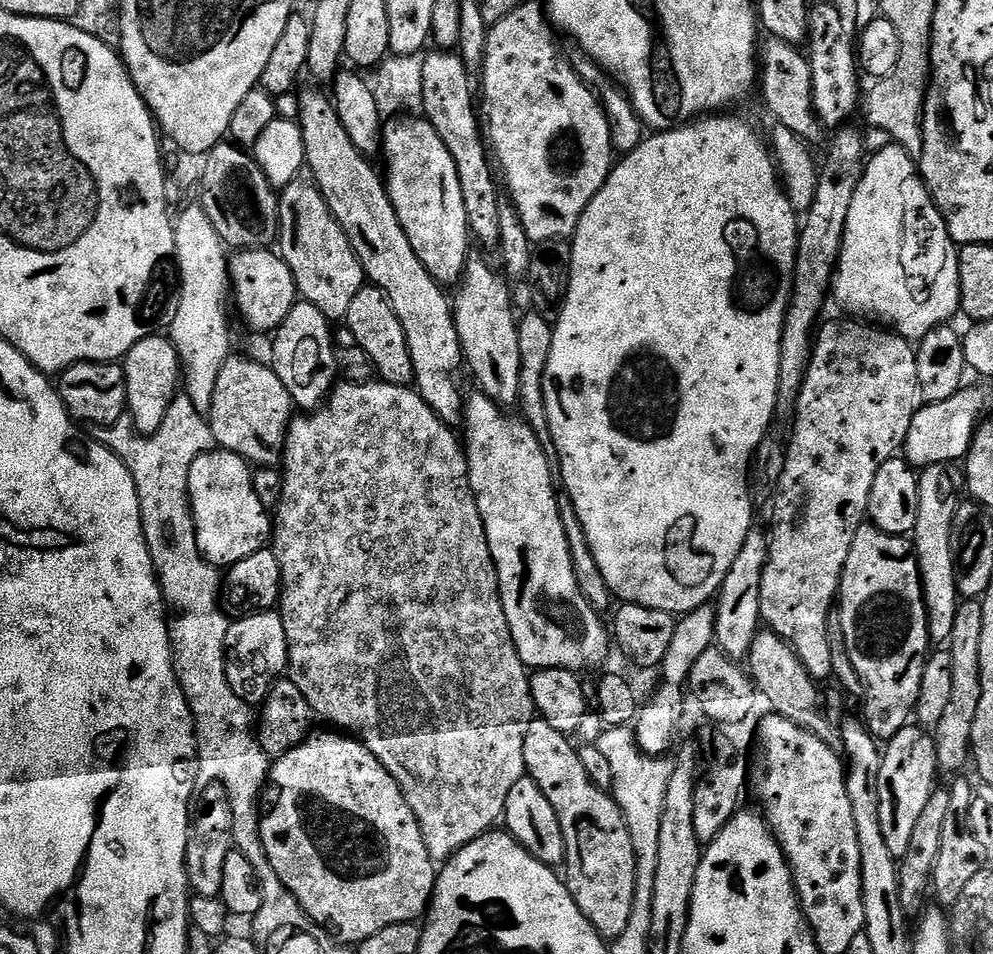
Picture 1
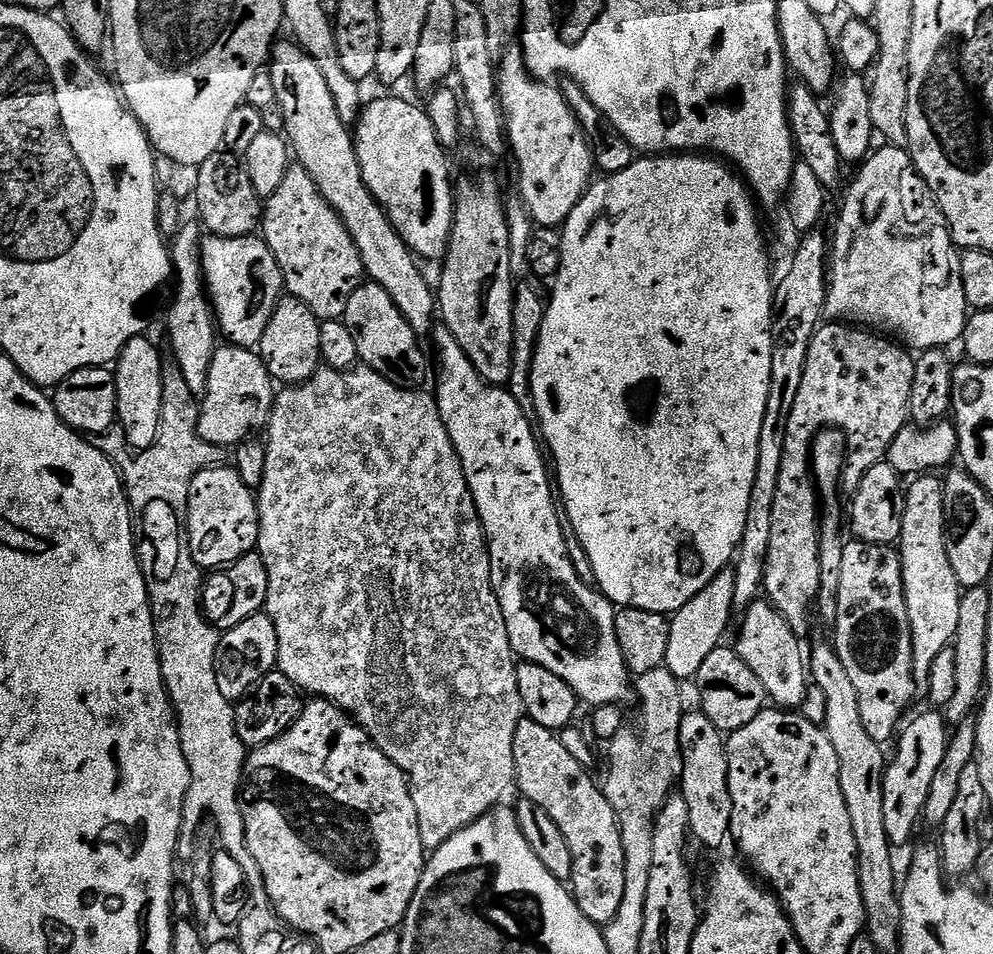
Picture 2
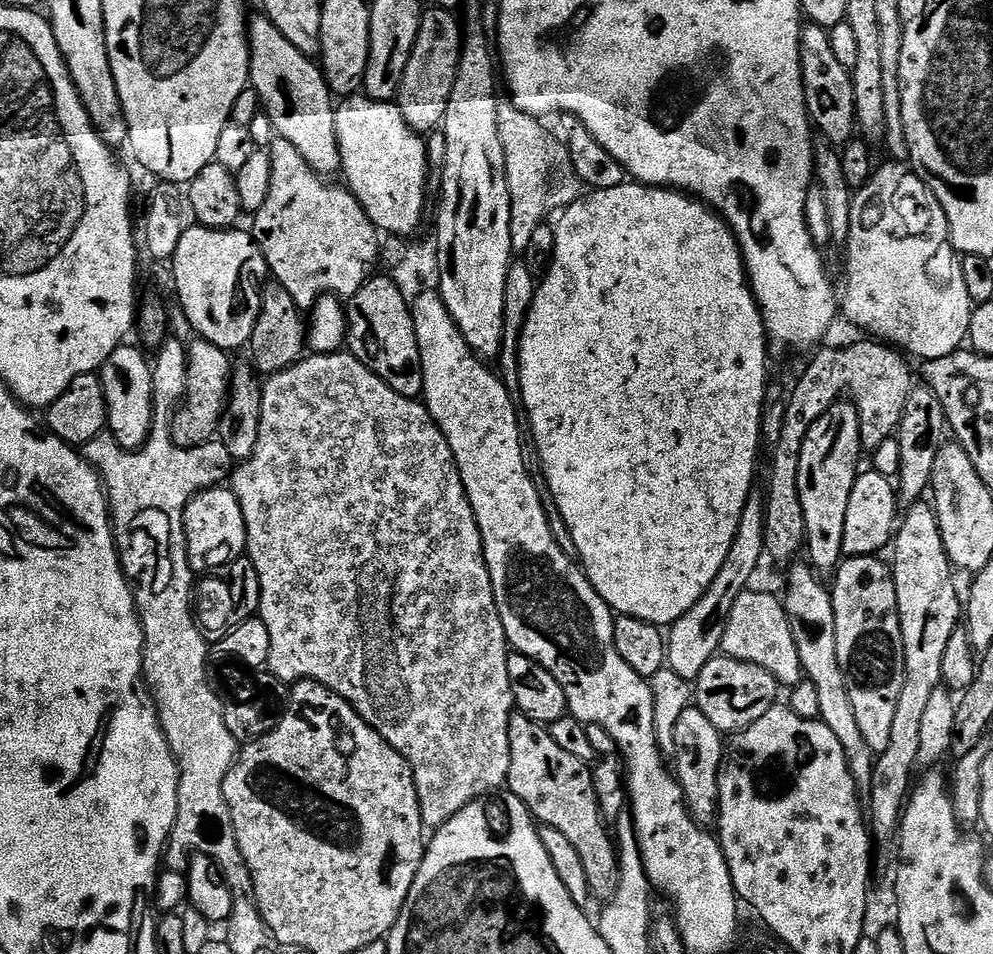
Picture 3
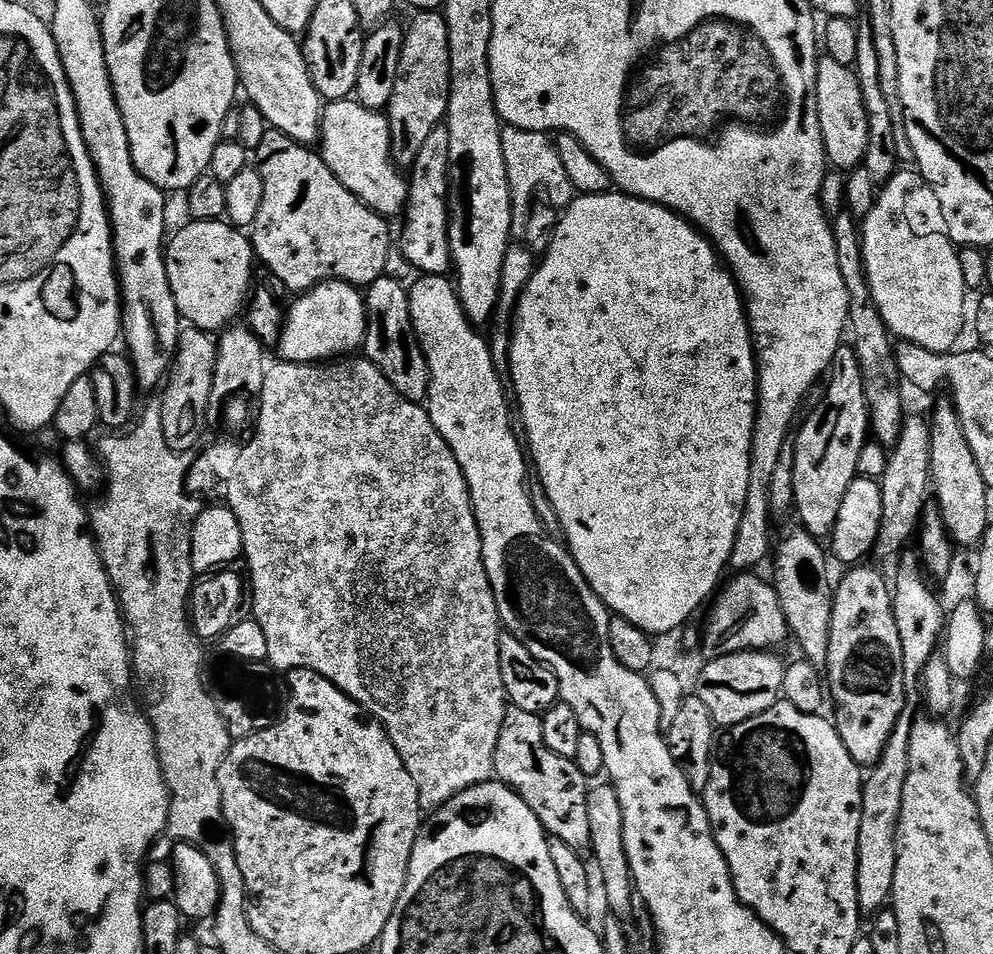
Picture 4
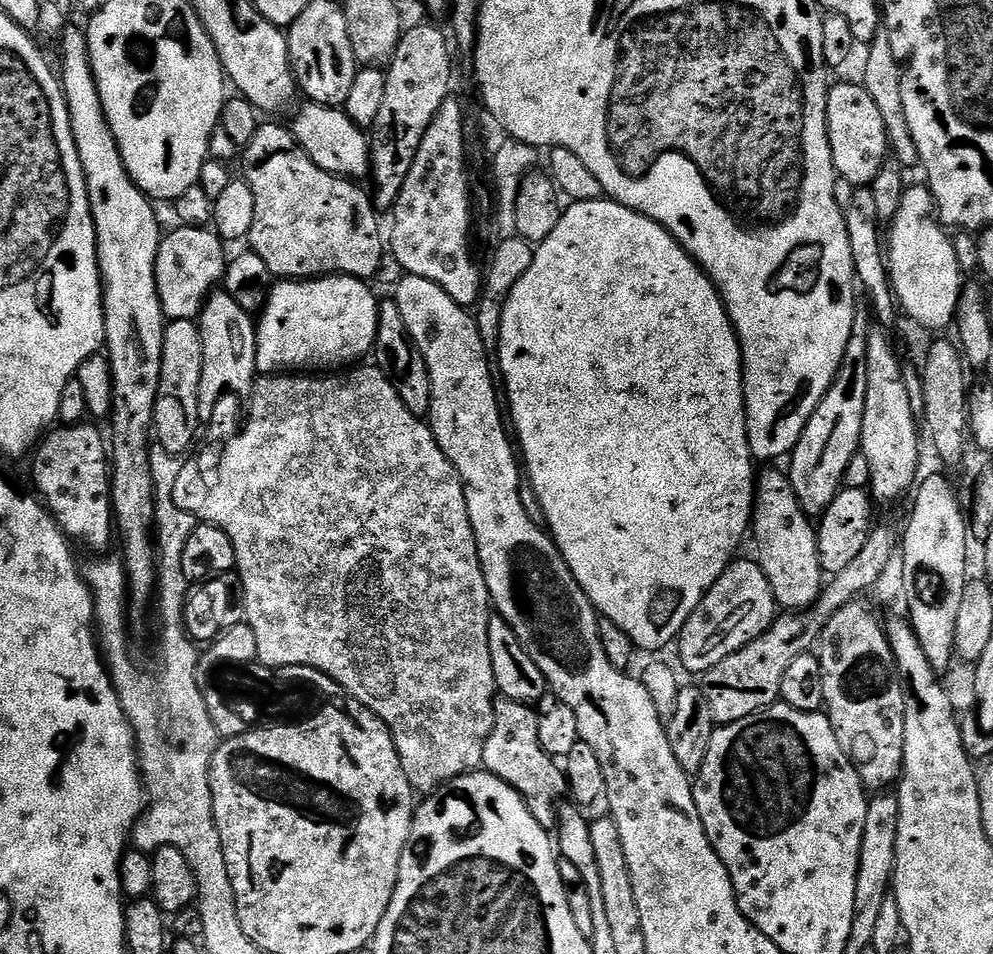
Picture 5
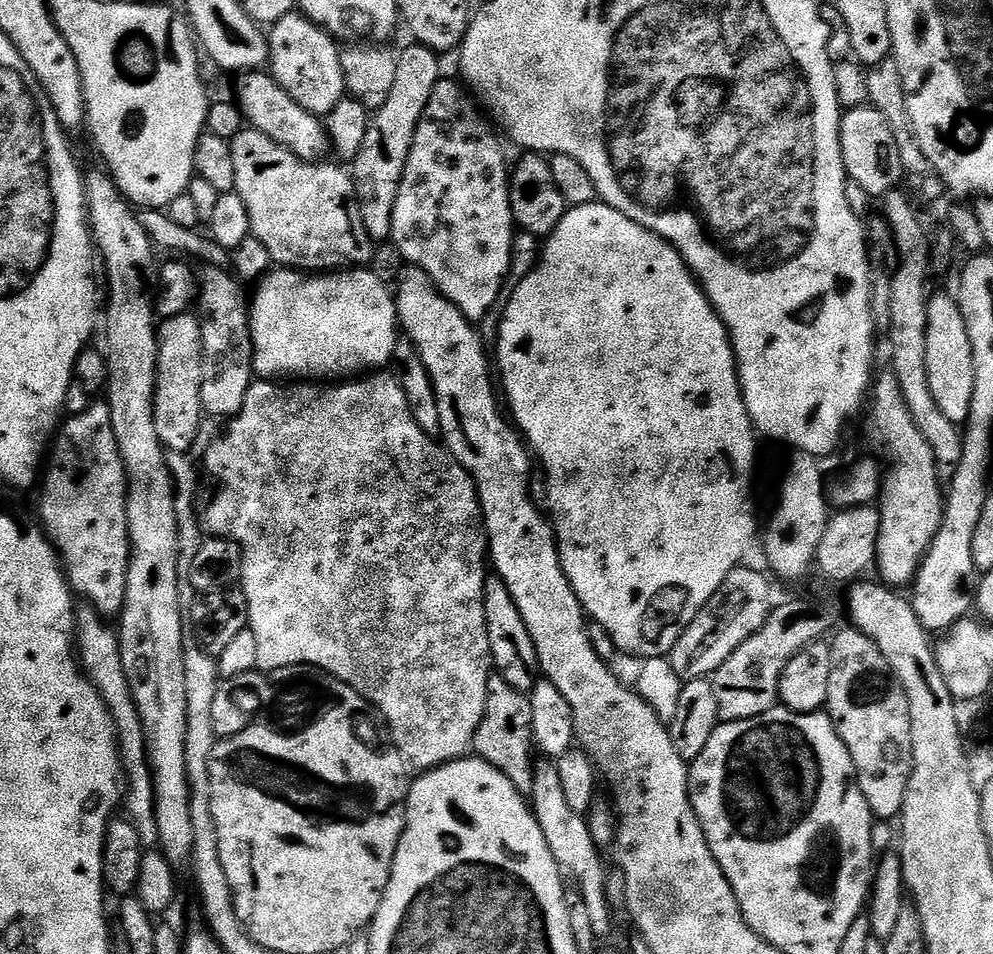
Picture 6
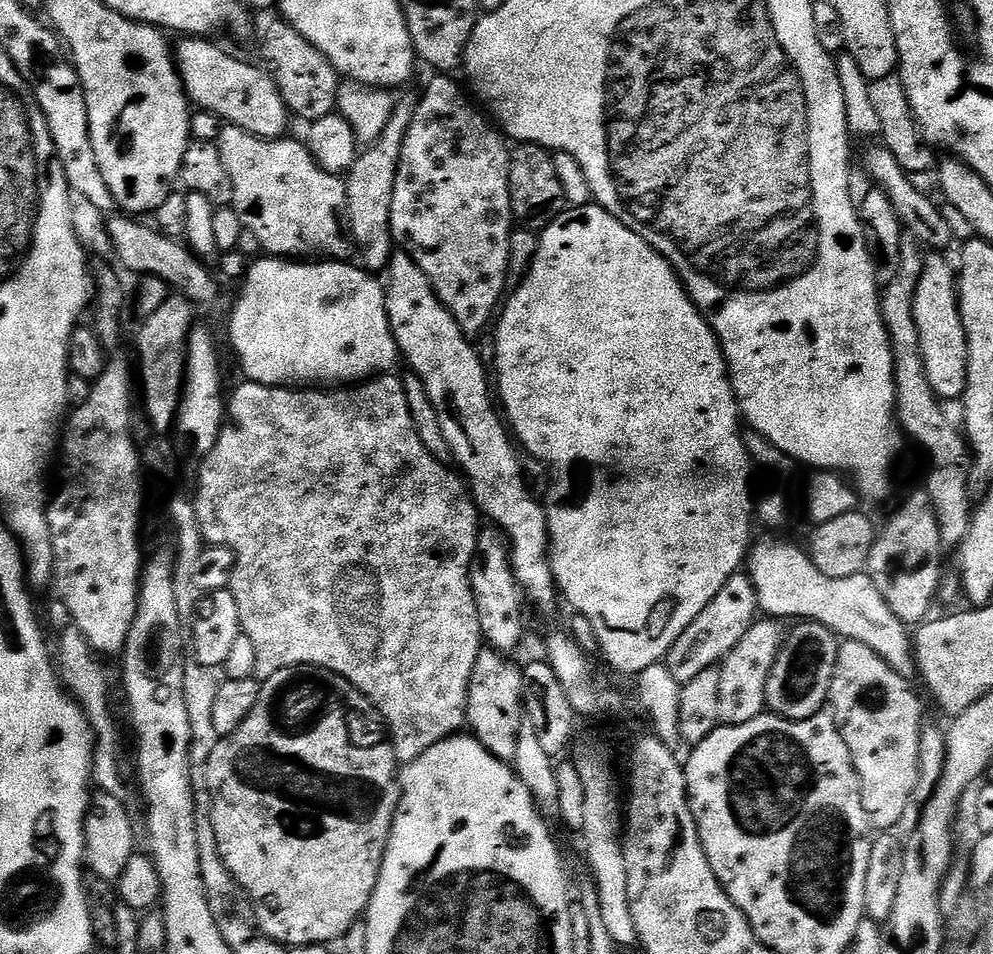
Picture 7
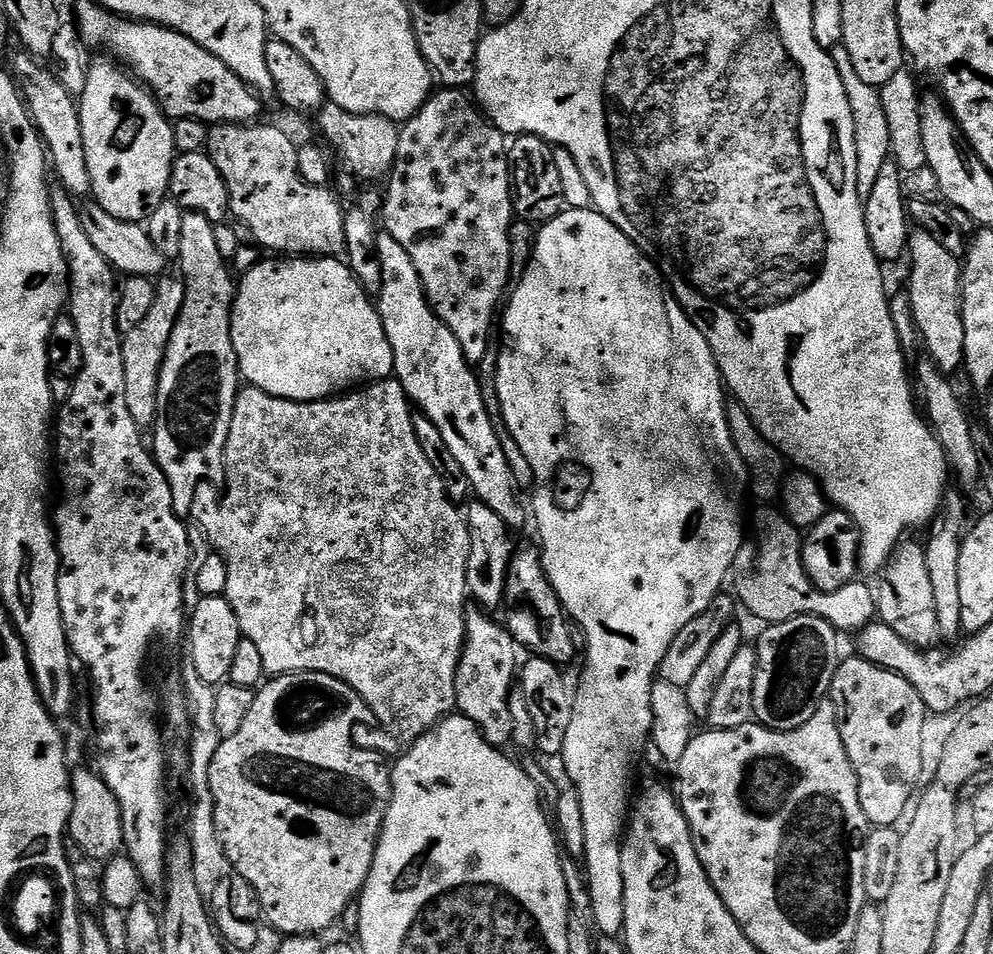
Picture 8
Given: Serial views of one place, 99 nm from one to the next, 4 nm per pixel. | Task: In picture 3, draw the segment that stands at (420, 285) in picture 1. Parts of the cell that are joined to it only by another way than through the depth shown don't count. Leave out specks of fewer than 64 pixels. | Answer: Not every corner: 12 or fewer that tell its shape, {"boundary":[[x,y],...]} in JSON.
{"boundary":[[263,14],[248,25],[251,87],[279,139],[341,171],[324,73]]}

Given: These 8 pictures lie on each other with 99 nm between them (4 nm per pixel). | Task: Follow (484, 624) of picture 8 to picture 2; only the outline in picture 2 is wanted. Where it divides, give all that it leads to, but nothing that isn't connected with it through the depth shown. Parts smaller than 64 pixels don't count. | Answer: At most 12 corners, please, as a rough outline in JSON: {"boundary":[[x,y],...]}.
{"boundary":[[514,734],[515,787],[562,830],[578,910],[609,924],[626,894],[620,823],[559,735]]}

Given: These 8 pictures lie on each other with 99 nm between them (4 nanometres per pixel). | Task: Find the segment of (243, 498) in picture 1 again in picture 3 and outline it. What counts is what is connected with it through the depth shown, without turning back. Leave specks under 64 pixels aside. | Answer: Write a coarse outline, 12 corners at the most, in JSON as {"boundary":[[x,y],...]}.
{"boundary":[[231,487],[197,491],[184,511],[193,573],[212,574],[248,547]]}

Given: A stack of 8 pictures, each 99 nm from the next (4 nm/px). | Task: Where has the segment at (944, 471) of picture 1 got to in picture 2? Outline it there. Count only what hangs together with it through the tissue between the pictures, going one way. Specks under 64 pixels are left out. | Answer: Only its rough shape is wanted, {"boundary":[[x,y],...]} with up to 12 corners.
{"boundary":[[943,479],[906,488],[898,551],[916,691],[958,630]]}

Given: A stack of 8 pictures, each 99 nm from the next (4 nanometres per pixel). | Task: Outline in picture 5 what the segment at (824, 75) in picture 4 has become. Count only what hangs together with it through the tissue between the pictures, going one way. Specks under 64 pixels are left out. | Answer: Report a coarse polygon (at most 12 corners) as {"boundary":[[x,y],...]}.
{"boundary":[[863,83],[828,89],[836,175],[870,186],[890,156],[886,122]]}

